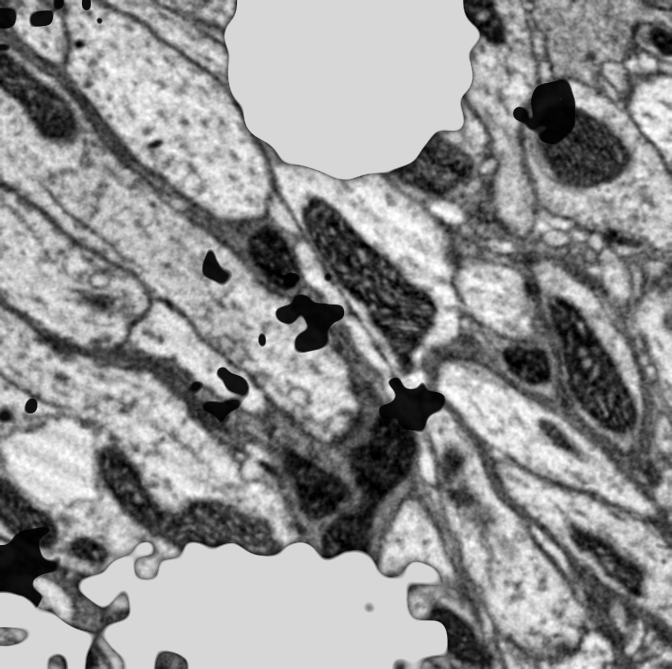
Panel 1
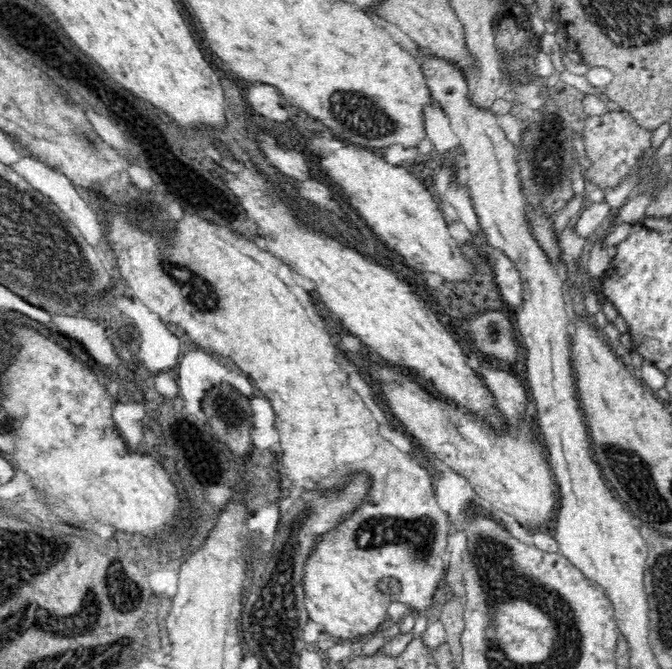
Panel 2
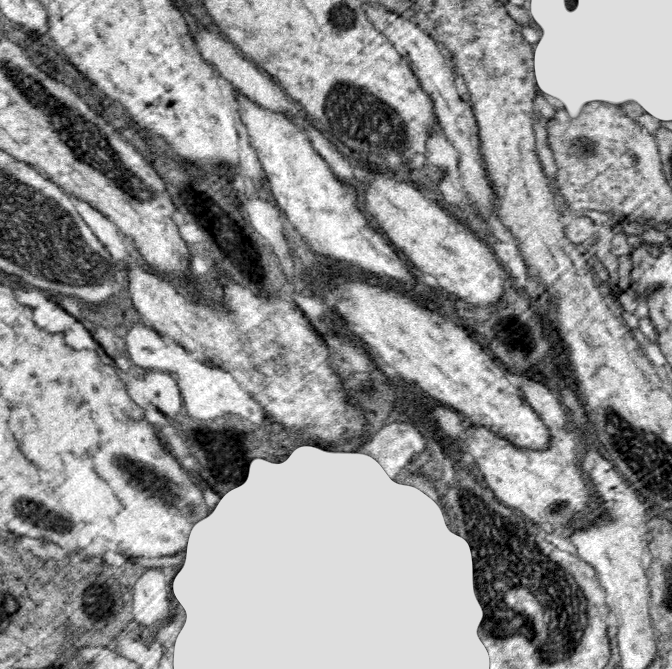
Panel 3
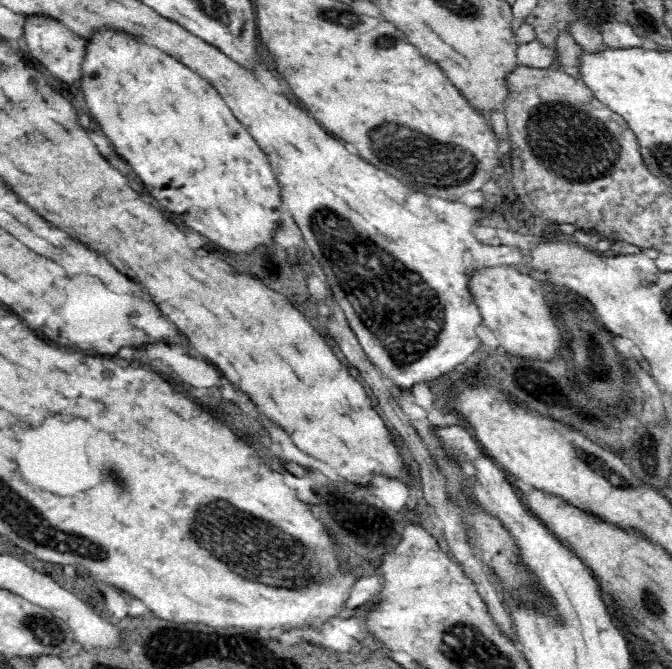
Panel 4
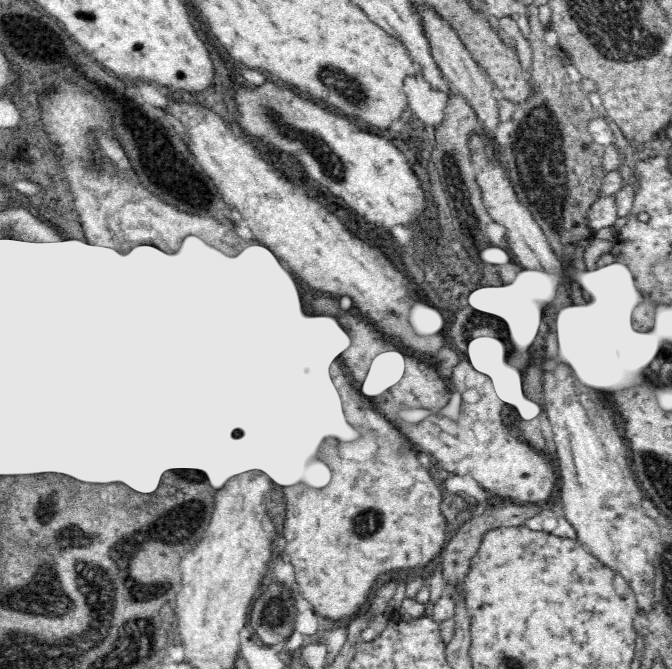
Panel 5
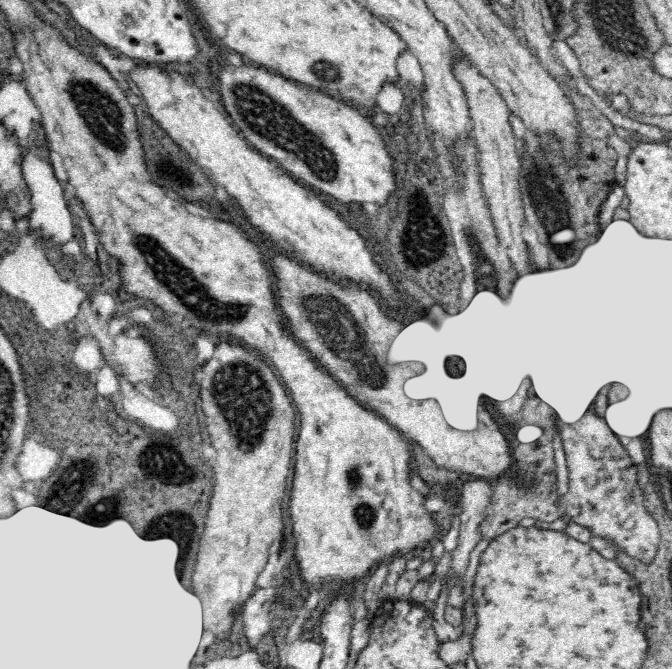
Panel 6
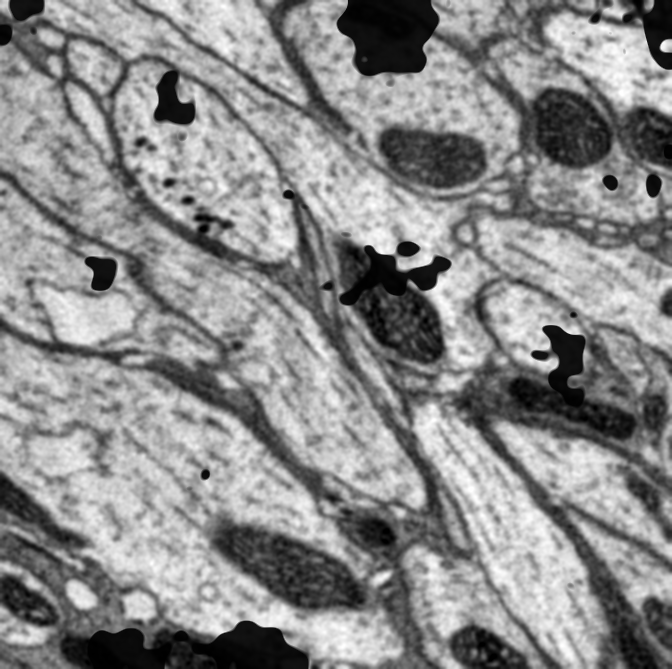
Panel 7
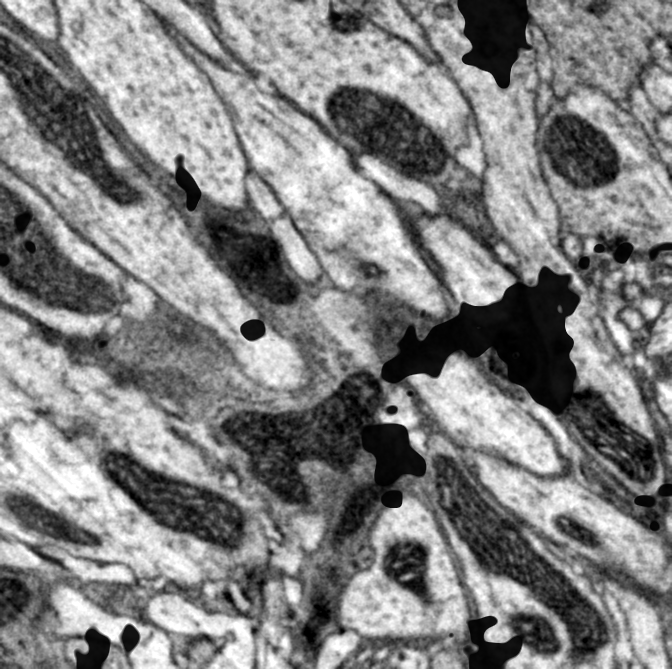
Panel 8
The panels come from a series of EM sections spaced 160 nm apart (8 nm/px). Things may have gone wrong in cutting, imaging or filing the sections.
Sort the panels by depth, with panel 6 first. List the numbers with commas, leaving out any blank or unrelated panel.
6, 5, 2, 3, 8, 1, 4, 7

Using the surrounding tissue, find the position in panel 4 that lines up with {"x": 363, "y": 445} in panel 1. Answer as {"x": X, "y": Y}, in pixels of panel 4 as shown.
{"x": 360, "y": 460}

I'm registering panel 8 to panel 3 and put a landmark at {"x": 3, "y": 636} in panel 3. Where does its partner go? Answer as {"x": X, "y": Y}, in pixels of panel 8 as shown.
{"x": 24, "y": 630}

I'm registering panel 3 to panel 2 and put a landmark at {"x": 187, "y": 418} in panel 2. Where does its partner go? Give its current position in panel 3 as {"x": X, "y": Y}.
{"x": 183, "y": 420}

